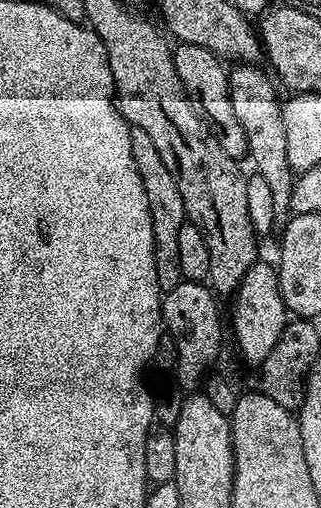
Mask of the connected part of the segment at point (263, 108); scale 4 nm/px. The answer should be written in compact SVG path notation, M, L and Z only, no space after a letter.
M236 62L228 68L228 89L230 90L230 106L234 110L234 118L238 118L238 126L242 126L242 134L246 134L248 143L247 159L252 160L255 175L270 186L270 194L274 197L274 222L276 228L282 230L288 224L288 217L293 215L290 206L290 194L294 183L294 173L290 162L286 159L286 133L282 126L281 97L276 97L273 77L263 72L257 63Z

